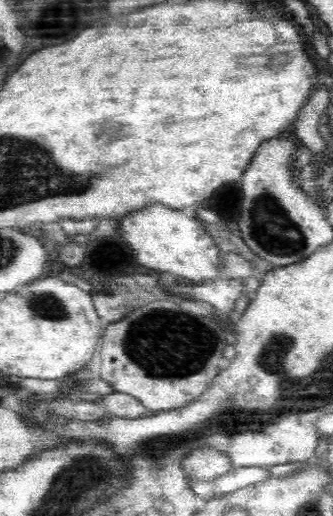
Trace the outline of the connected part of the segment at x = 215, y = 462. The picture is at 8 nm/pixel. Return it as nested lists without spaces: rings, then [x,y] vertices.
[[[207,447],[186,456],[182,460],[182,469],[193,480],[214,480],[233,466],[226,453]]]

